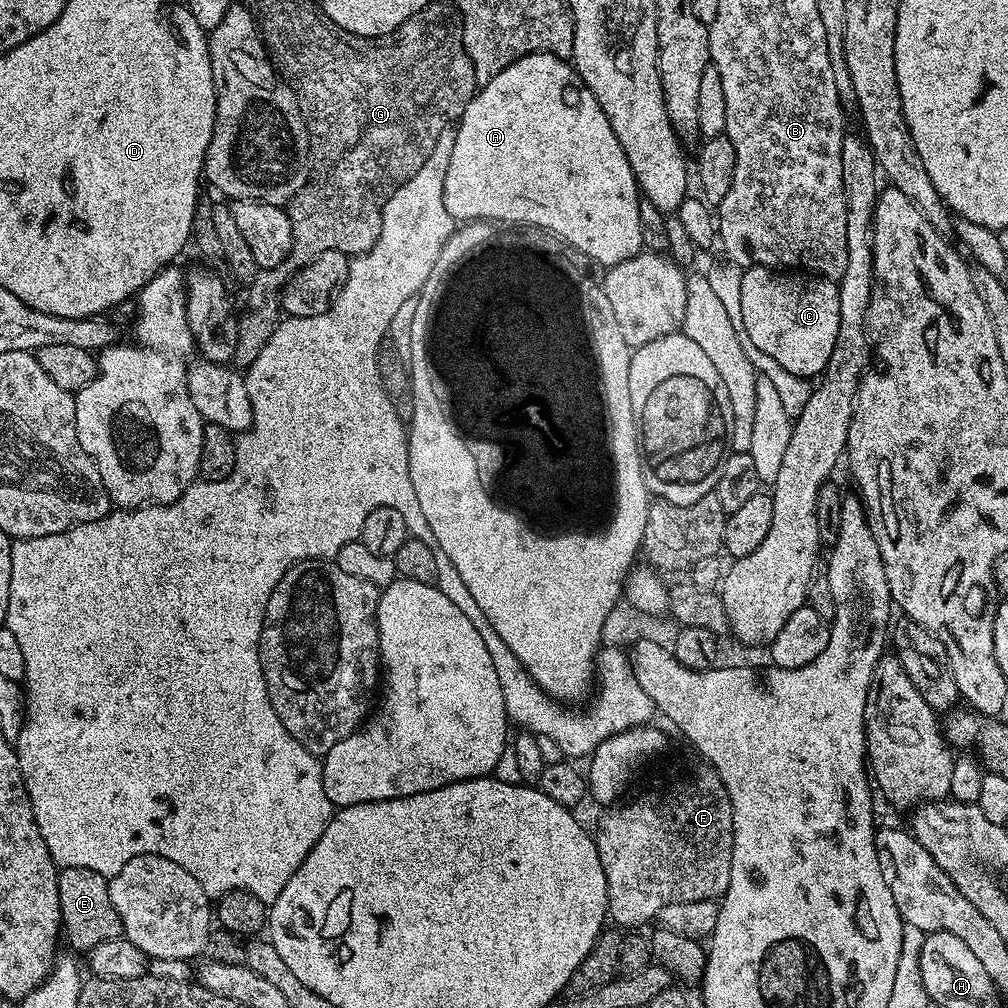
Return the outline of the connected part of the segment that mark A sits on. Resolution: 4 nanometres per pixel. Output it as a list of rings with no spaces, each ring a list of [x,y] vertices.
[[[535,52],[514,61],[502,74],[485,83],[472,101],[466,106],[458,123],[455,125],[454,154],[450,154],[450,166],[446,166],[444,179],[444,201],[446,210],[450,210],[453,221],[471,222],[473,220],[495,220],[508,226],[525,226],[533,224],[536,228],[545,228],[556,236],[561,236],[569,245],[569,249],[578,251],[598,264],[611,266],[634,258],[644,248],[642,242],[642,226],[640,225],[640,202],[642,193],[636,187],[636,179],[630,170],[630,162],[614,134],[610,130],[610,122],[606,114],[602,114],[602,106],[598,106],[598,98],[590,94],[586,82],[576,72],[575,67],[565,57]]]

